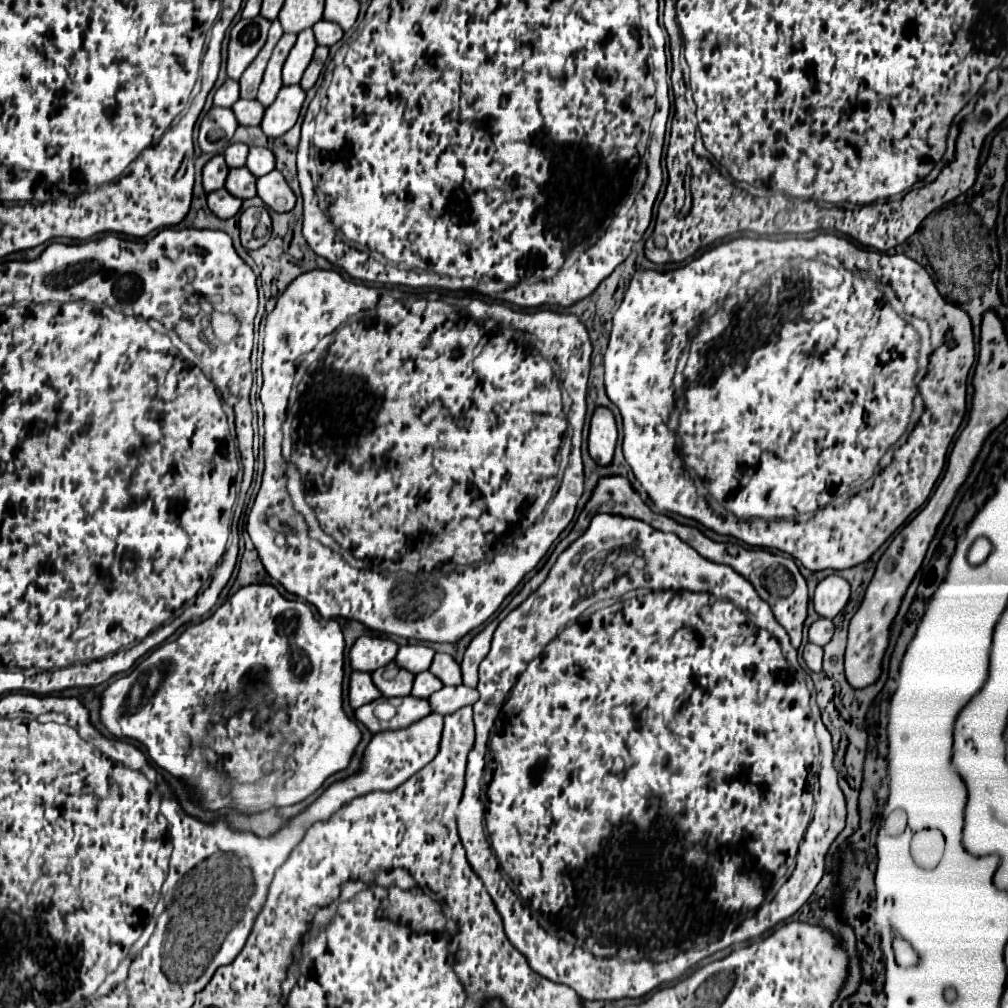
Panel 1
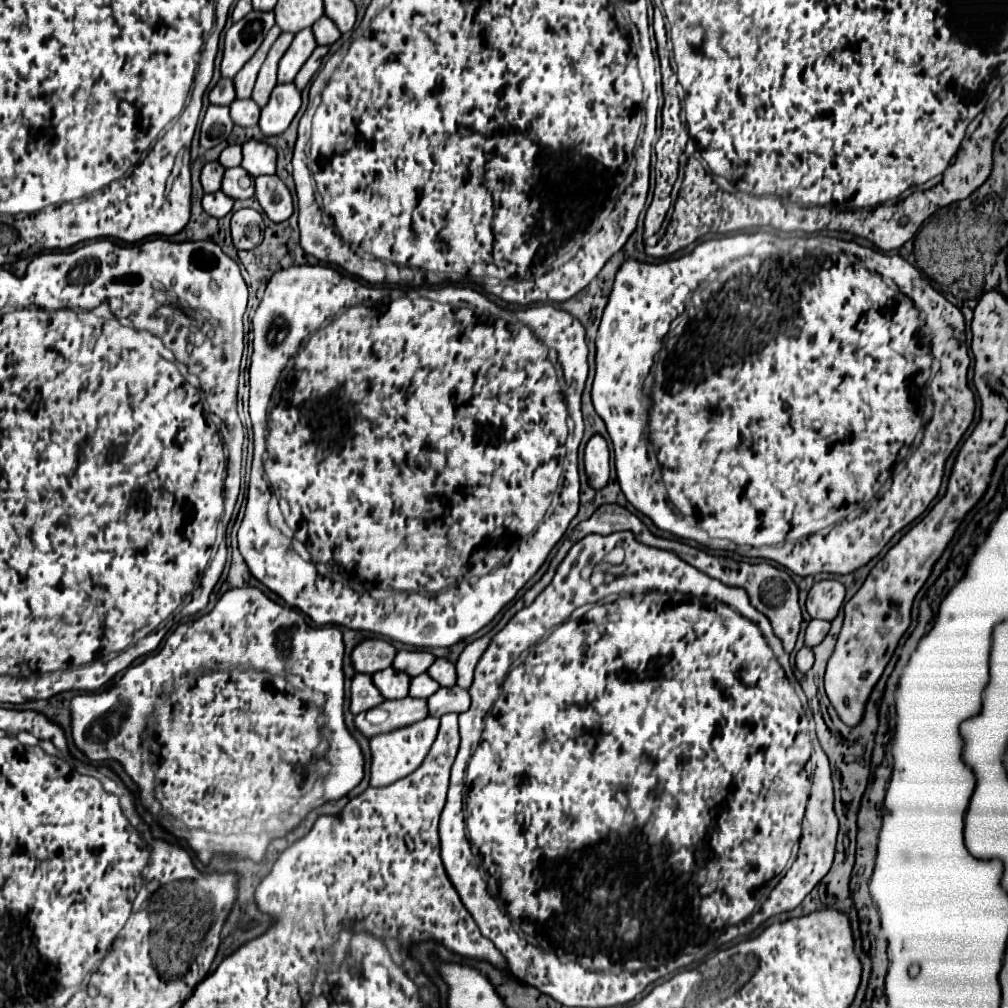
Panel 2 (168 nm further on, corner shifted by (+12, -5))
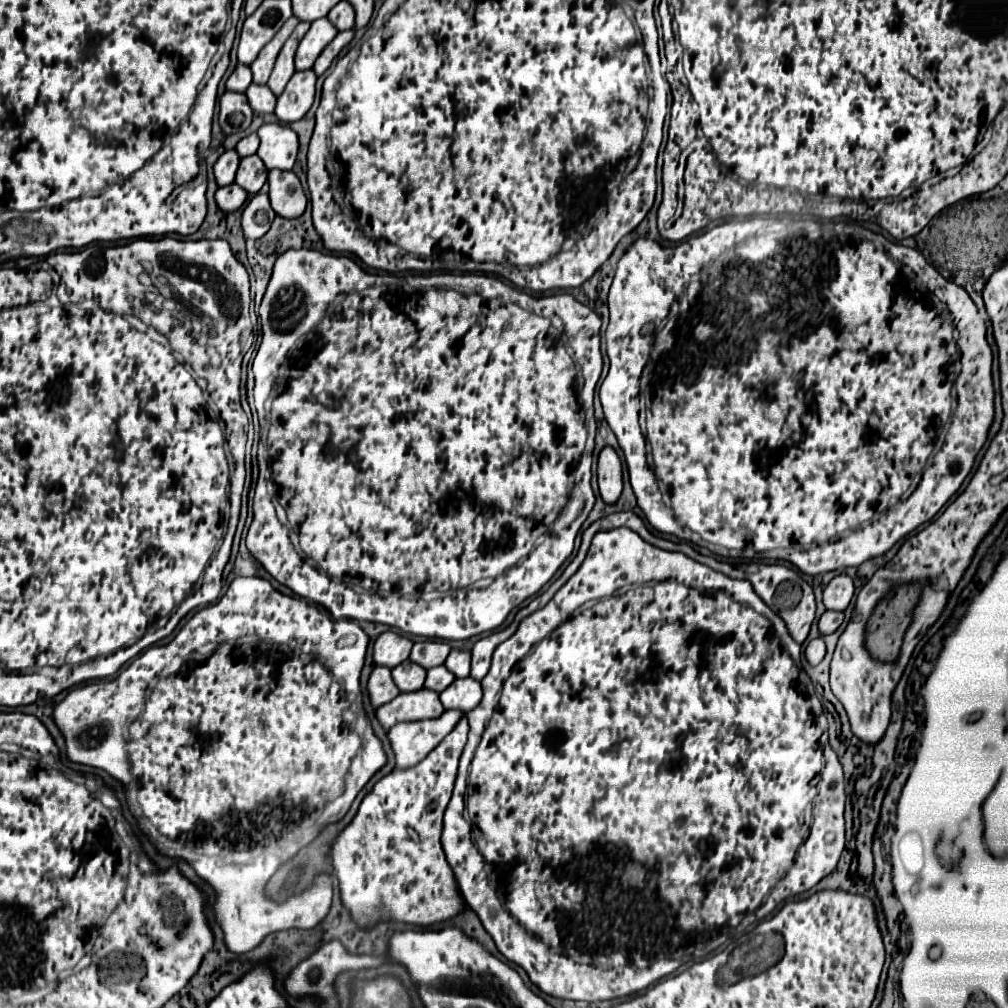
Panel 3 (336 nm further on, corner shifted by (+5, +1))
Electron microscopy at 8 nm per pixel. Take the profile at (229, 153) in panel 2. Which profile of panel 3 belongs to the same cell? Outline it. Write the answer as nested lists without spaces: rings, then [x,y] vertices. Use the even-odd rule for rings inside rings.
[[[251,133],[251,135],[243,137],[243,139],[237,143],[235,151],[239,153],[239,157],[247,157],[247,155],[253,155],[253,153],[257,151],[257,147],[259,147],[259,137],[257,137],[255,133]]]

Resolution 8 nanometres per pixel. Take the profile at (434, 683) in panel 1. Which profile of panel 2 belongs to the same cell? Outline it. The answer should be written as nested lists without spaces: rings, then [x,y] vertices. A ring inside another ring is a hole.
[[[422,673],[420,677],[414,677],[412,683],[410,683],[410,695],[418,697],[418,699],[428,699],[438,689],[440,689],[440,685],[436,681],[432,681],[432,677],[428,673]]]

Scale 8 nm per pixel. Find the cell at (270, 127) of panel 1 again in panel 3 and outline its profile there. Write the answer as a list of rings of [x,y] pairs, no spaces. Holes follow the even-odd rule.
[[[297,71],[285,91],[277,97],[275,115],[281,123],[293,123],[299,121],[313,105],[315,97],[315,73],[313,71]]]

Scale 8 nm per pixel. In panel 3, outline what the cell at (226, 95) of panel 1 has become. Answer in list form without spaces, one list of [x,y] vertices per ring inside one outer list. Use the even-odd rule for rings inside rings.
[[[237,65],[235,71],[231,73],[231,77],[227,79],[225,87],[227,91],[237,91],[237,93],[243,93],[247,87],[251,85],[251,69],[247,65]]]

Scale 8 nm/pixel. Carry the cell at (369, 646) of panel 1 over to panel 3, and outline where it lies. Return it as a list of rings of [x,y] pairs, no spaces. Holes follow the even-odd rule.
[[[385,631],[375,639],[373,645],[373,661],[375,665],[383,665],[383,667],[397,667],[401,661],[405,661],[411,653],[413,641],[397,635],[393,631]]]

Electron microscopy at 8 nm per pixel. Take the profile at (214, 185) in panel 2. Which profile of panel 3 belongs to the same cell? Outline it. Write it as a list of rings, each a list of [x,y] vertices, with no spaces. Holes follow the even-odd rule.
[[[225,151],[225,153],[215,161],[213,173],[215,173],[215,179],[217,179],[217,185],[219,185],[219,187],[225,187],[225,185],[231,185],[231,183],[233,183],[237,165],[239,165],[239,155],[237,155],[235,151]]]

